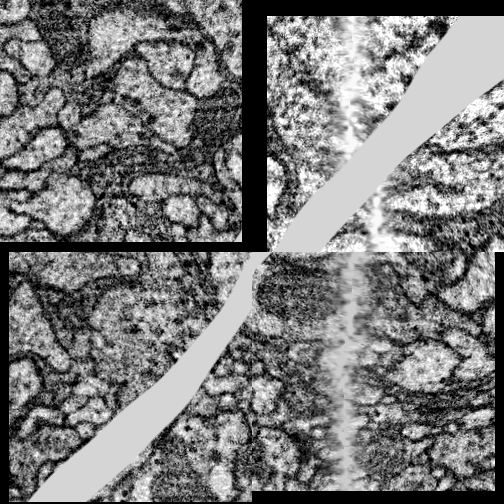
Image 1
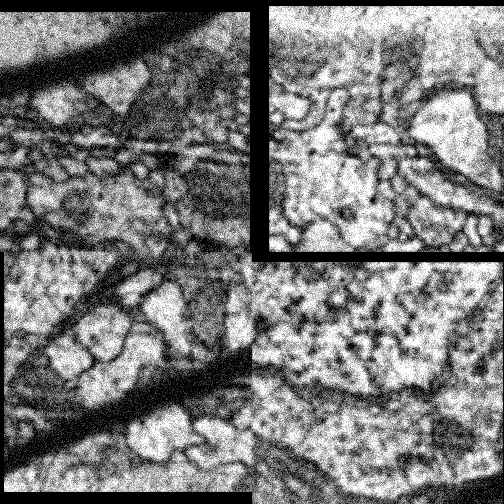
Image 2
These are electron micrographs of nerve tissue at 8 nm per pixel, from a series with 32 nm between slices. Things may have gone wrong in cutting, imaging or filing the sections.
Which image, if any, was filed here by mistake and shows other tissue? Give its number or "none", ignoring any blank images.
none

